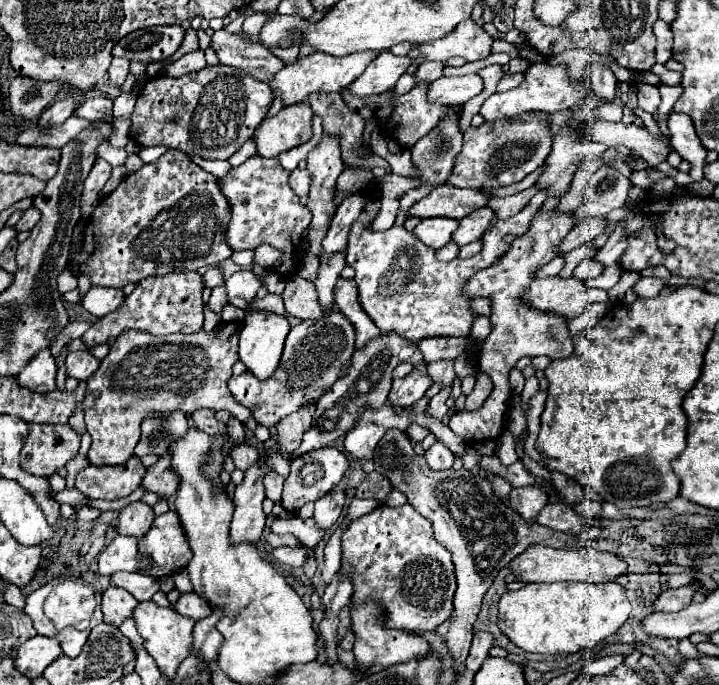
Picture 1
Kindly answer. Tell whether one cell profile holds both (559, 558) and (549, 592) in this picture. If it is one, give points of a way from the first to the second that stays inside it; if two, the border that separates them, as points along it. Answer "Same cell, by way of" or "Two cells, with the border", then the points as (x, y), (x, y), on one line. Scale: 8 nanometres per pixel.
Two cells, with the border (526, 583), (555, 583), (569, 581), (591, 583), (592, 585), (601, 585), (604, 583), (616, 582)

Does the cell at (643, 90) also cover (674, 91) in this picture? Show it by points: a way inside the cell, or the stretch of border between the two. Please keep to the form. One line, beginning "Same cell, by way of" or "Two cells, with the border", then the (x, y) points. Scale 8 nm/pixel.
Two cells, with the border (653, 115), (658, 111), (659, 105), (661, 103), (661, 95), (659, 93), (658, 86)

